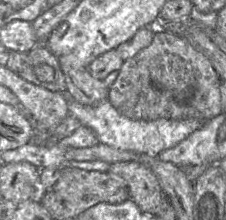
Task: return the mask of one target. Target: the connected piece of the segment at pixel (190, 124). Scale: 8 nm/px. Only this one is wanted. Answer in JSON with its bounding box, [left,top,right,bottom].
[68,97,205,157]

